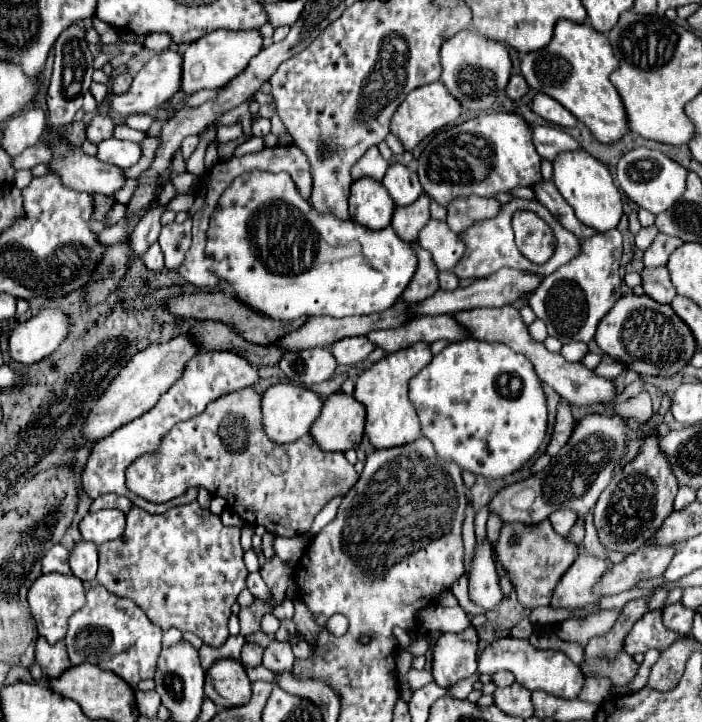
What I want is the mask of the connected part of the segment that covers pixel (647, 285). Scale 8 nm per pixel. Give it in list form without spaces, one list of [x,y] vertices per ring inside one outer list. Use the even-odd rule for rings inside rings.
[[[643,268],[641,270],[641,286],[647,296],[657,300],[659,304],[669,304],[677,294],[667,268]]]

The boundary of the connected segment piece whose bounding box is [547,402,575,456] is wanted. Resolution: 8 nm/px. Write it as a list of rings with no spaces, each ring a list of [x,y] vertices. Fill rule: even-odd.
[[[561,402],[557,406],[557,420],[555,420],[555,428],[553,428],[553,434],[551,434],[551,442],[547,446],[549,456],[555,456],[561,450],[561,446],[569,440],[573,426],[575,426],[575,418],[571,414],[571,408],[569,408],[567,402]]]

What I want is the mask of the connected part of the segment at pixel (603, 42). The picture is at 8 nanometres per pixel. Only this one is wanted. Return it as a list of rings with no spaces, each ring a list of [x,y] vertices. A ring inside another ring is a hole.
[[[559,20],[551,44],[523,56],[521,72],[531,88],[555,98],[577,120],[581,120],[593,138],[597,138],[601,144],[615,144],[629,134],[623,100],[609,82],[609,74],[617,66],[619,60],[615,58],[605,34],[593,30],[589,24]]]

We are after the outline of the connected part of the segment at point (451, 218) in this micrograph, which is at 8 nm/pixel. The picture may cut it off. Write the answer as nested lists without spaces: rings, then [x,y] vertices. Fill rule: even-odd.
[[[465,196],[461,200],[453,200],[453,204],[447,204],[447,226],[453,232],[463,232],[473,222],[493,218],[497,212],[499,202],[495,198]]]

